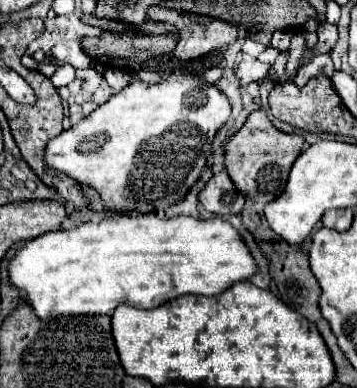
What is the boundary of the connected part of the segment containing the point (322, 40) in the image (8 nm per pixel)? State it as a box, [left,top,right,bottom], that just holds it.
[309,22,337,56]

